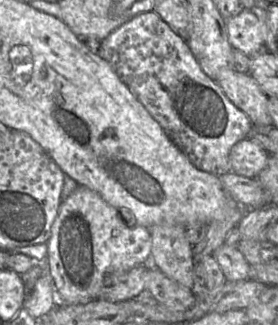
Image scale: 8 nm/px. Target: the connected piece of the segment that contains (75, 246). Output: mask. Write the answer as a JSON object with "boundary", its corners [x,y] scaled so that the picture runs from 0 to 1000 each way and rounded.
{"boundary":[[[281,575],[219,622],[169,742],[169,840],[234,938],[306,938],[349,923],[374,855],[403,837],[464,834],[540,806],[540,702],[464,698],[435,649],[388,628],[349,591]]]}

